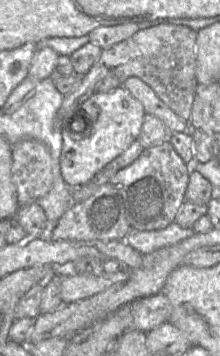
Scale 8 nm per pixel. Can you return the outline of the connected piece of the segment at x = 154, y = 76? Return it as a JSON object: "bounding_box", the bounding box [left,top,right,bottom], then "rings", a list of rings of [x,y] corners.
{"bounding_box":[59,24,197,127],"rings":[[[159,24],[138,31],[128,39],[102,49],[101,55],[87,74],[81,76],[79,86],[64,95],[59,117],[67,121],[64,127],[75,123],[78,107],[96,91],[97,84],[107,75],[115,75],[122,83],[129,77],[137,77],[152,88],[156,95],[179,117],[189,122],[196,88],[196,37],[197,32],[187,26]]]}

